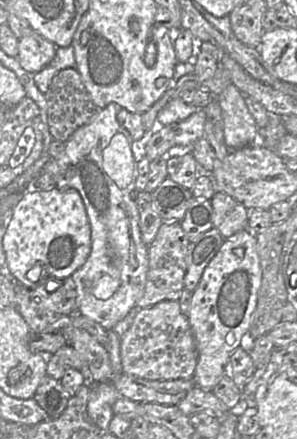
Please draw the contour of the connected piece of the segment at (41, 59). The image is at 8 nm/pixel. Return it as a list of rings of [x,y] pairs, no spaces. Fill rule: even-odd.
[[[32,31],[29,35],[18,39],[18,55],[16,59],[22,68],[32,74],[41,71],[54,58],[57,47]]]

